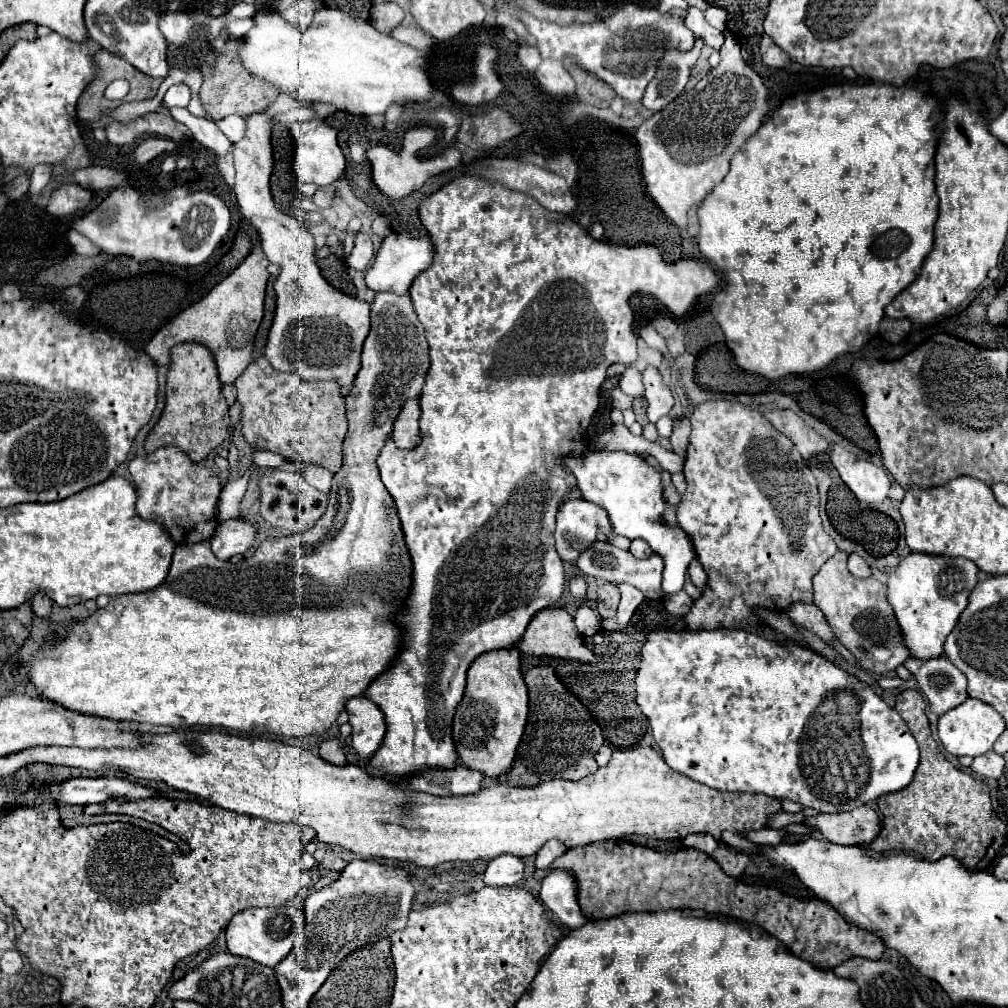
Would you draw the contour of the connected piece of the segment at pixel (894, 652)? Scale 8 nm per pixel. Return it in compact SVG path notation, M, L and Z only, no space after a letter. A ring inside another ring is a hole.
M836 552L814 576L814 604L822 610L834 636L858 658L862 668L876 674L890 674L912 658L894 610L888 604L886 586L876 578L854 578L846 568L844 552Z

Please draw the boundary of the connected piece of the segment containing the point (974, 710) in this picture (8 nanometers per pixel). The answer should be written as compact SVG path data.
M968 698L964 704L956 706L954 710L942 714L938 718L938 736L942 746L954 754L954 756L972 756L976 758L978 754L986 754L988 750L992 750L994 742L998 740L998 736L1004 732L1004 722L998 716L998 712L976 698Z

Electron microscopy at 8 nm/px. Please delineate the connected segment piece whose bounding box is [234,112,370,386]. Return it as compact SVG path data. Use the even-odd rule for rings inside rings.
M264 112L248 116L246 136L234 150L234 192L238 210L256 228L268 260L282 266L274 282L278 300L264 358L278 372L296 372L304 380L336 380L340 386L352 386L354 376L360 370L362 344L370 330L370 306L336 290L324 280L314 260L316 246L312 234L292 214L284 214L274 204L270 194L270 174L274 162L270 130L272 122Z

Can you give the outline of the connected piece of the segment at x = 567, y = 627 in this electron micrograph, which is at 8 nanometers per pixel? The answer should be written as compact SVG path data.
M548 606L540 610L528 624L524 636L516 644L516 648L524 654L532 656L558 656L558 658L570 658L570 660L580 660L580 662L596 662L596 656L582 644L582 636L578 634L574 626L574 618L564 610L556 606Z

